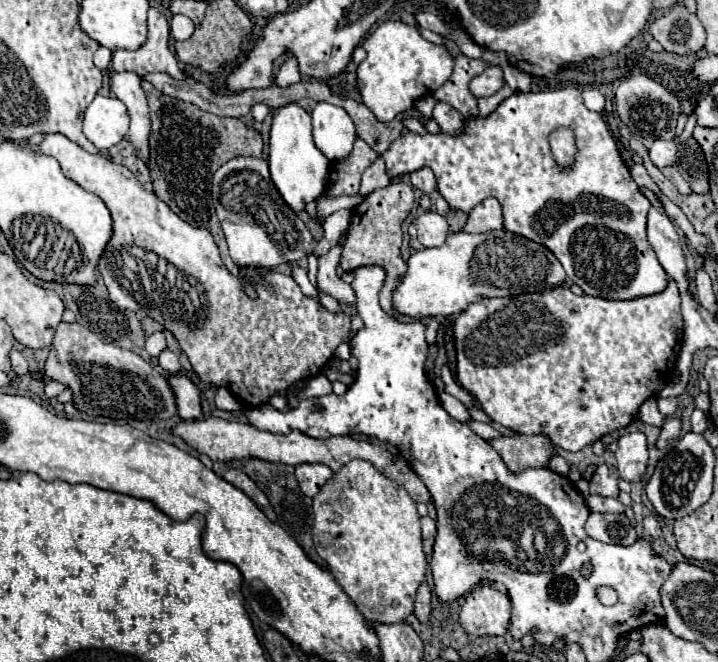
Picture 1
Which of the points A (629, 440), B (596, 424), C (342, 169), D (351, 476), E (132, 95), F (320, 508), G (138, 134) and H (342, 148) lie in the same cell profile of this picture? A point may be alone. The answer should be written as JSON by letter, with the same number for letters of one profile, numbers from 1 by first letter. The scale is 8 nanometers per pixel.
{"A":1,"B":2,"C":3,"D":4,"E":5,"F":4,"G":5,"H":6}

